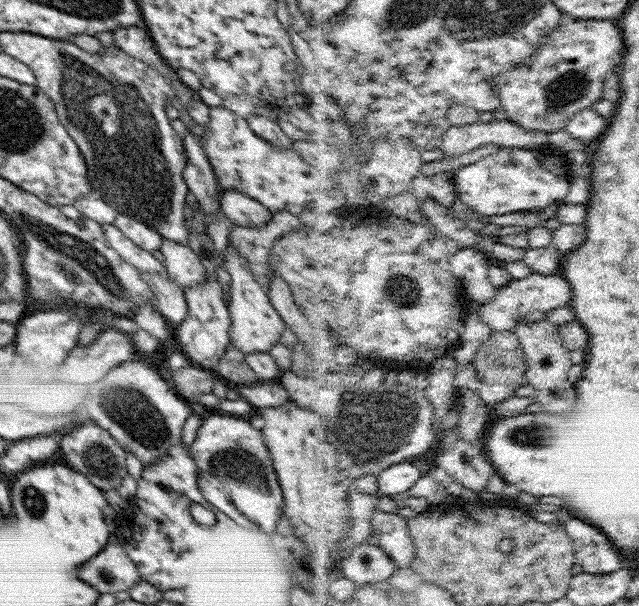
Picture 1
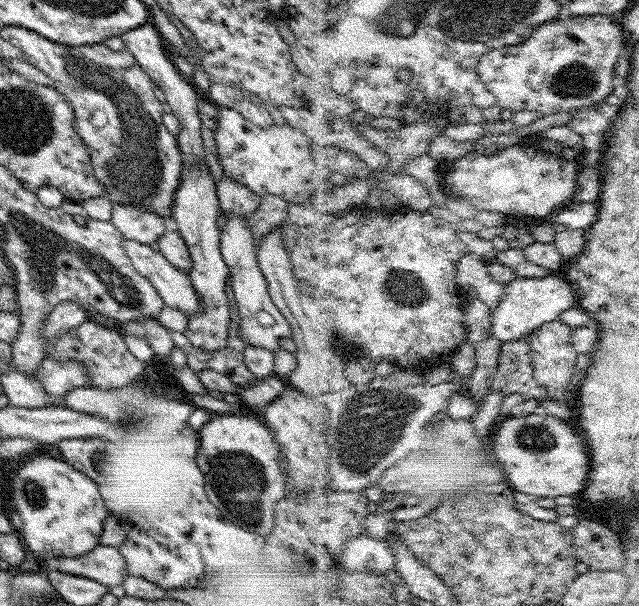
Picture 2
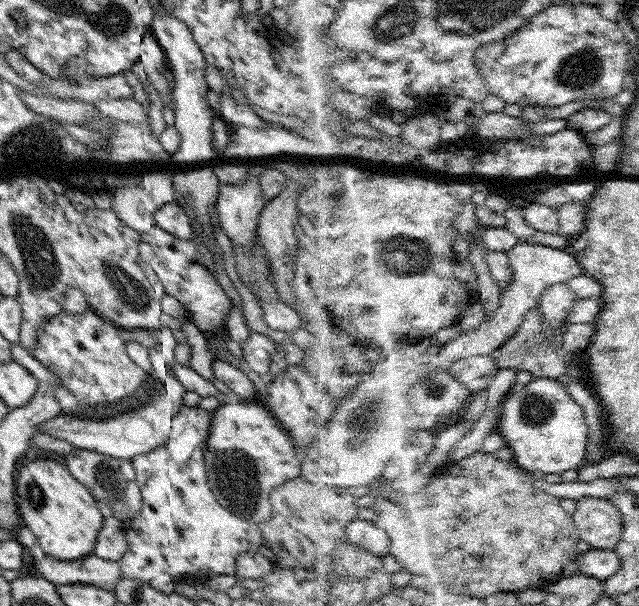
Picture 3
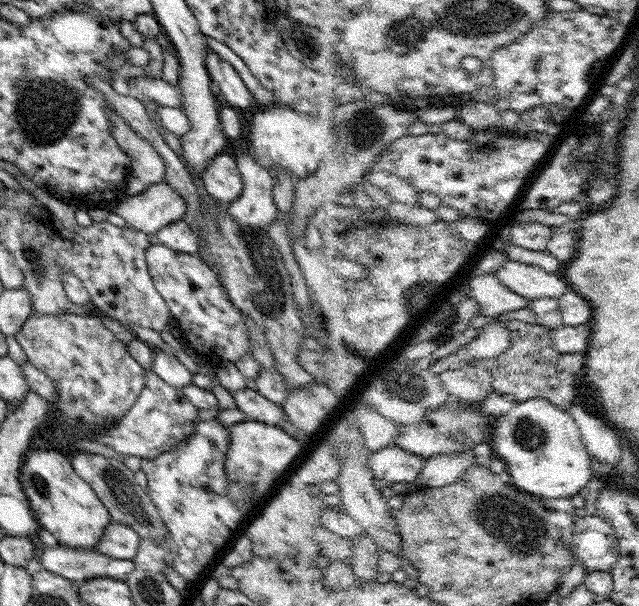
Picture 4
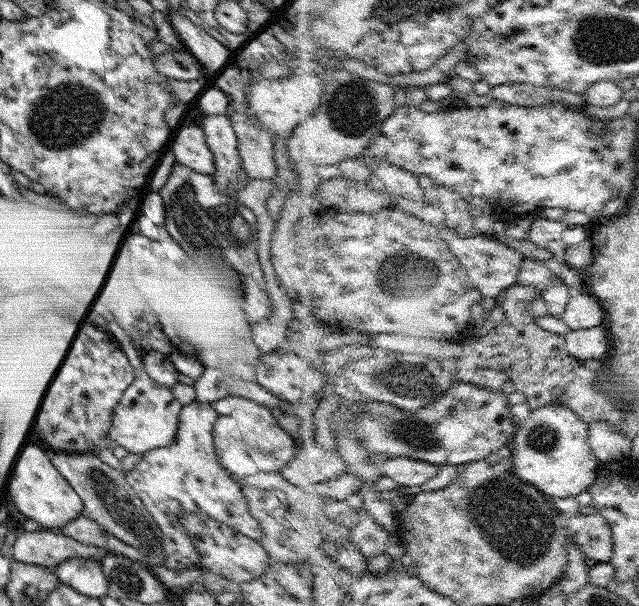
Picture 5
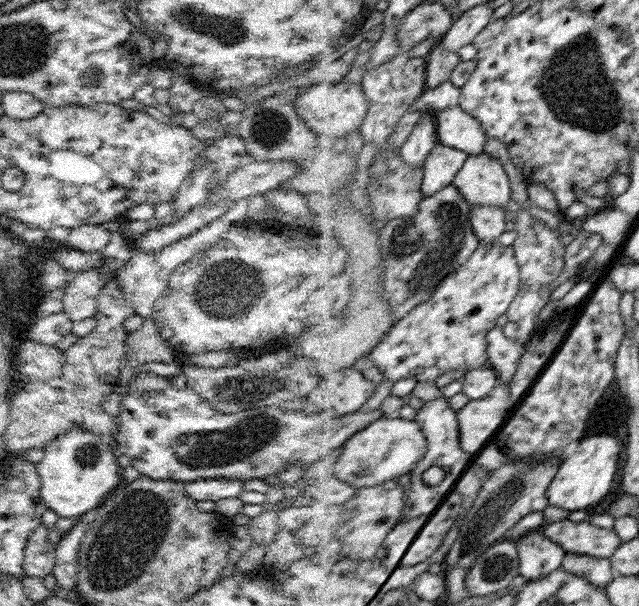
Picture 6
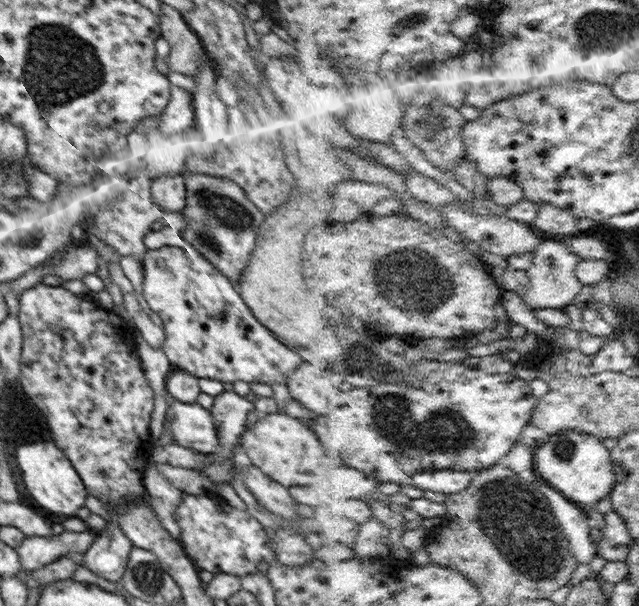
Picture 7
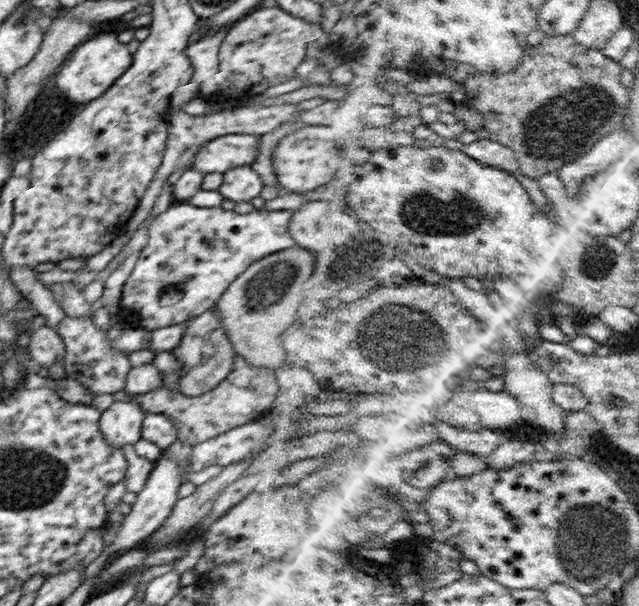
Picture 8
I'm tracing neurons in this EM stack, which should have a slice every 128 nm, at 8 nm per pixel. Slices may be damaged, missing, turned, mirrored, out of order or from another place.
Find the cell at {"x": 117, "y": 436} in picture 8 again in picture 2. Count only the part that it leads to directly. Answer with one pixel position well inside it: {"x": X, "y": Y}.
{"x": 135, "y": 223}

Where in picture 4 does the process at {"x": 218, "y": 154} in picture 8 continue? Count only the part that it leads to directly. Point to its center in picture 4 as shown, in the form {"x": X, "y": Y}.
{"x": 163, "y": 418}

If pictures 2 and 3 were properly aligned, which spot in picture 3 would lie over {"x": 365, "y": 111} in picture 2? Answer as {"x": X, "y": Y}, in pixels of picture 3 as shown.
{"x": 363, "y": 113}

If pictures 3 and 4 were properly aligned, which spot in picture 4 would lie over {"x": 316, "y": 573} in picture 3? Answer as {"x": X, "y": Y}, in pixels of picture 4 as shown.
{"x": 301, "y": 570}

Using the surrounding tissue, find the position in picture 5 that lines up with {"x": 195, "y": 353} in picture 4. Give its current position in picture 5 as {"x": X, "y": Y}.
{"x": 177, "y": 348}

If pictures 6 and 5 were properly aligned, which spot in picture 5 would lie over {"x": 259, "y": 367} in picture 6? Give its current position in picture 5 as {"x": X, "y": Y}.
{"x": 377, "y": 350}

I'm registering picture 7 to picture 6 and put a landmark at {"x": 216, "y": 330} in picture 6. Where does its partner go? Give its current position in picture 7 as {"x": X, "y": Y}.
{"x": 428, "y": 318}

